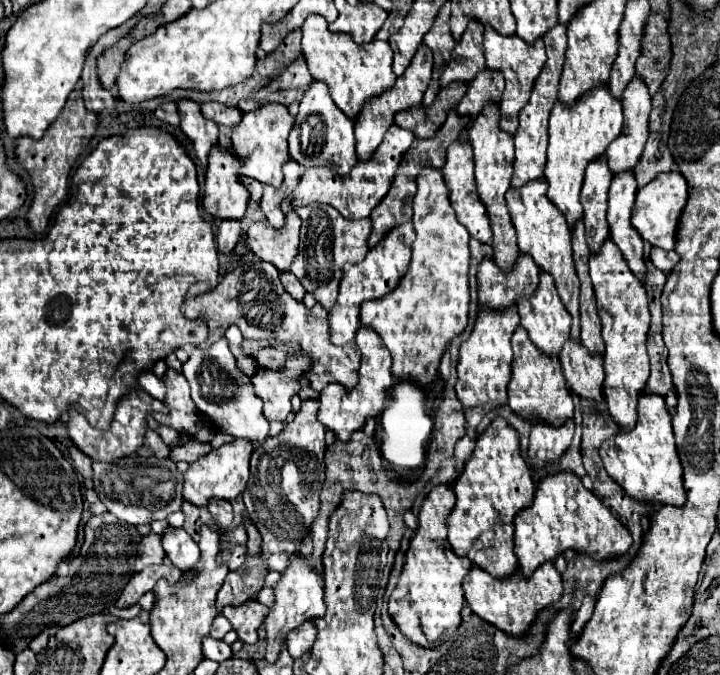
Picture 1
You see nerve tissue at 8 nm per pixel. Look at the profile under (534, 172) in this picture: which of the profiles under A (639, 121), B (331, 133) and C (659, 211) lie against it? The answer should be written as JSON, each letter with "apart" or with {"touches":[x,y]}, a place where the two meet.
{"A":"apart","B":"apart","C":"apart"}

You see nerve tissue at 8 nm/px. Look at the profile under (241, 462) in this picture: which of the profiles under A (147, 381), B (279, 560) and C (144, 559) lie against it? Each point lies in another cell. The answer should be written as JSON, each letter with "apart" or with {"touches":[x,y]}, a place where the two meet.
{"A":"apart","B":{"touches":[249,471]},"C":"apart"}

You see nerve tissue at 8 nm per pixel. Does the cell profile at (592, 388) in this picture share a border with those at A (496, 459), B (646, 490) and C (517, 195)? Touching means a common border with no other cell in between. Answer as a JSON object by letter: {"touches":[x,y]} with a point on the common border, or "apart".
{"A":"apart","B":"apart","C":{"touches":[574,339]}}

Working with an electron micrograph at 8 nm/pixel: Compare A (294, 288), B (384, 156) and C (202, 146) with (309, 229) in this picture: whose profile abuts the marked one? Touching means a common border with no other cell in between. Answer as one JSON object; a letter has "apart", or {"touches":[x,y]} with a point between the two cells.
{"A":{"touches":[298,281]},"B":{"touches":[332,207]},"C":"apart"}

